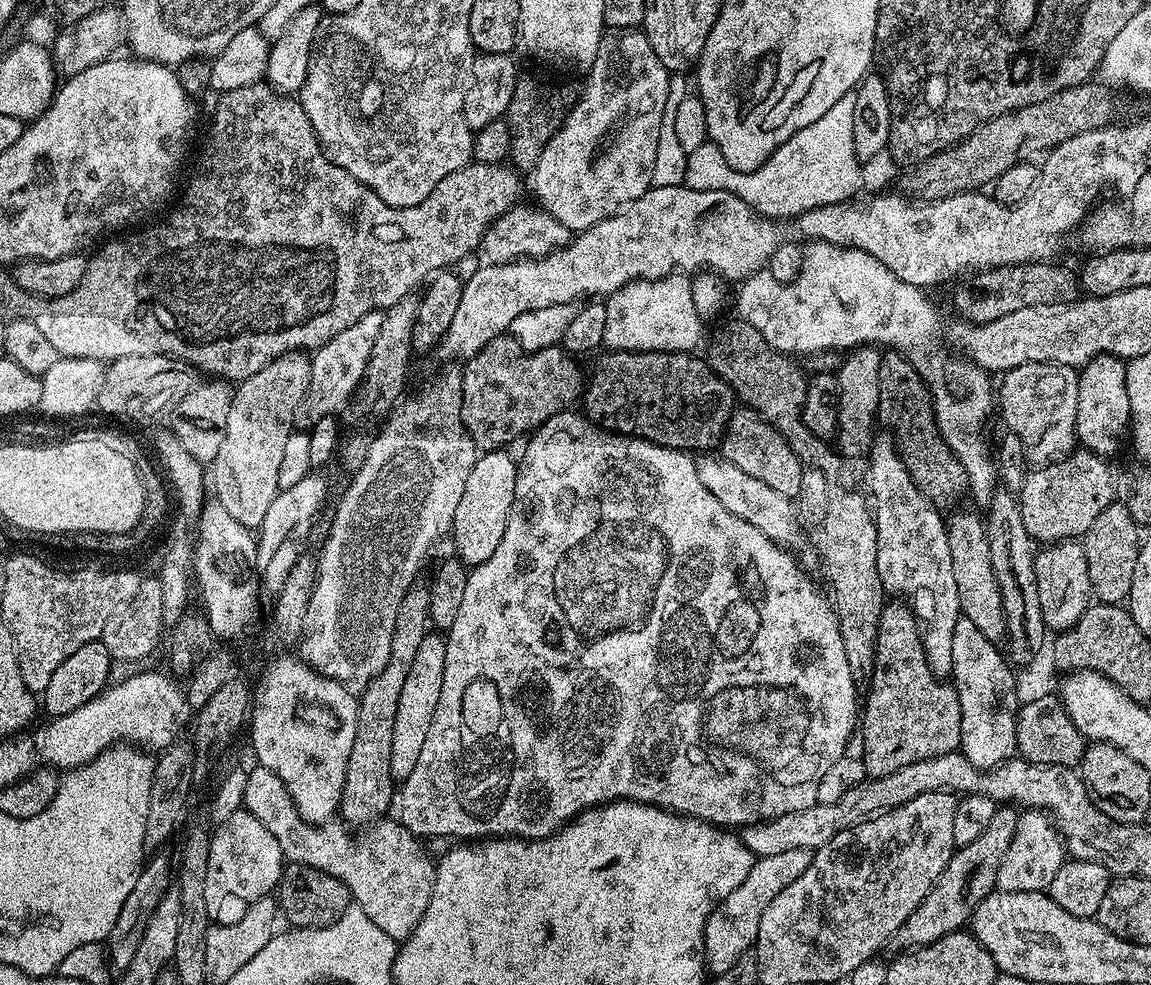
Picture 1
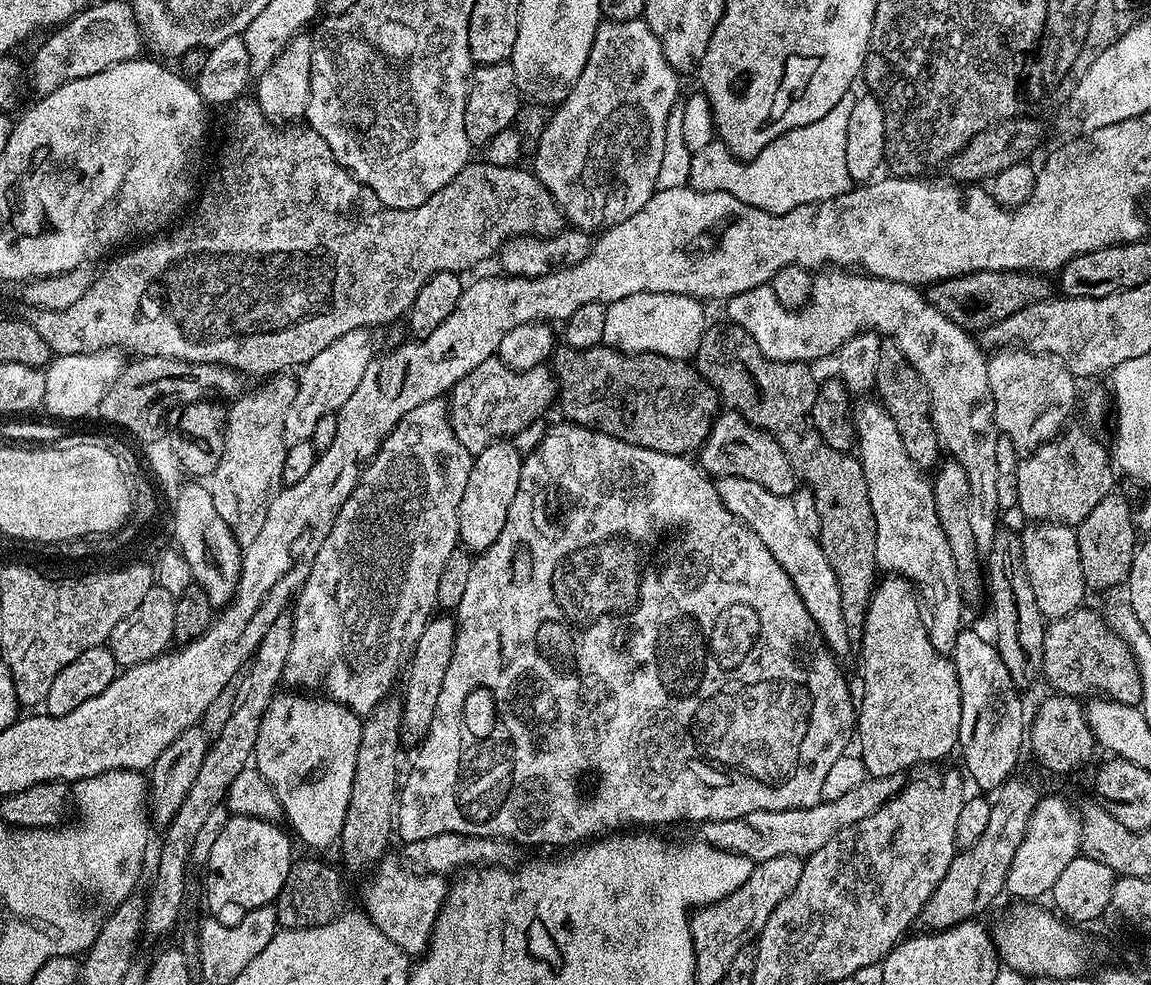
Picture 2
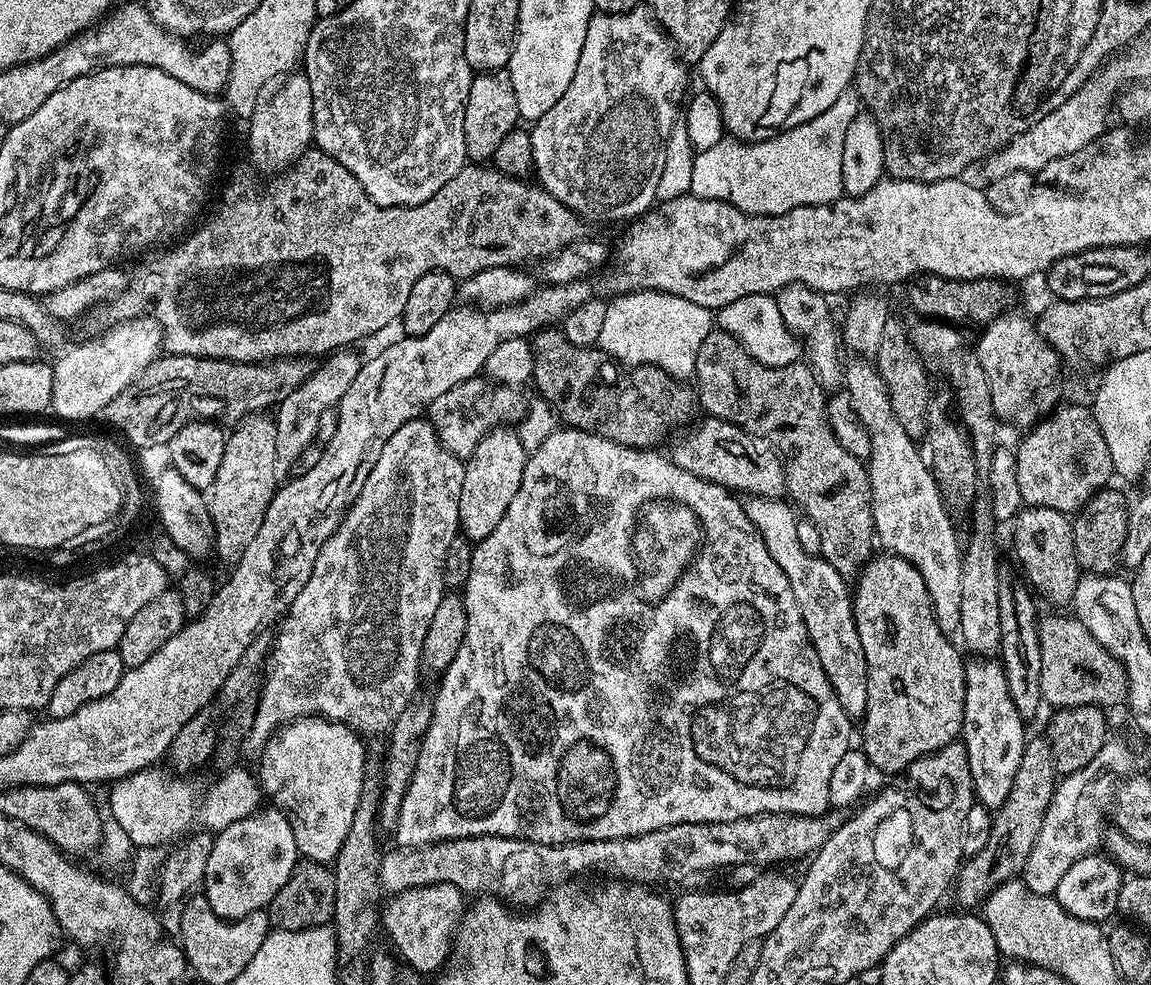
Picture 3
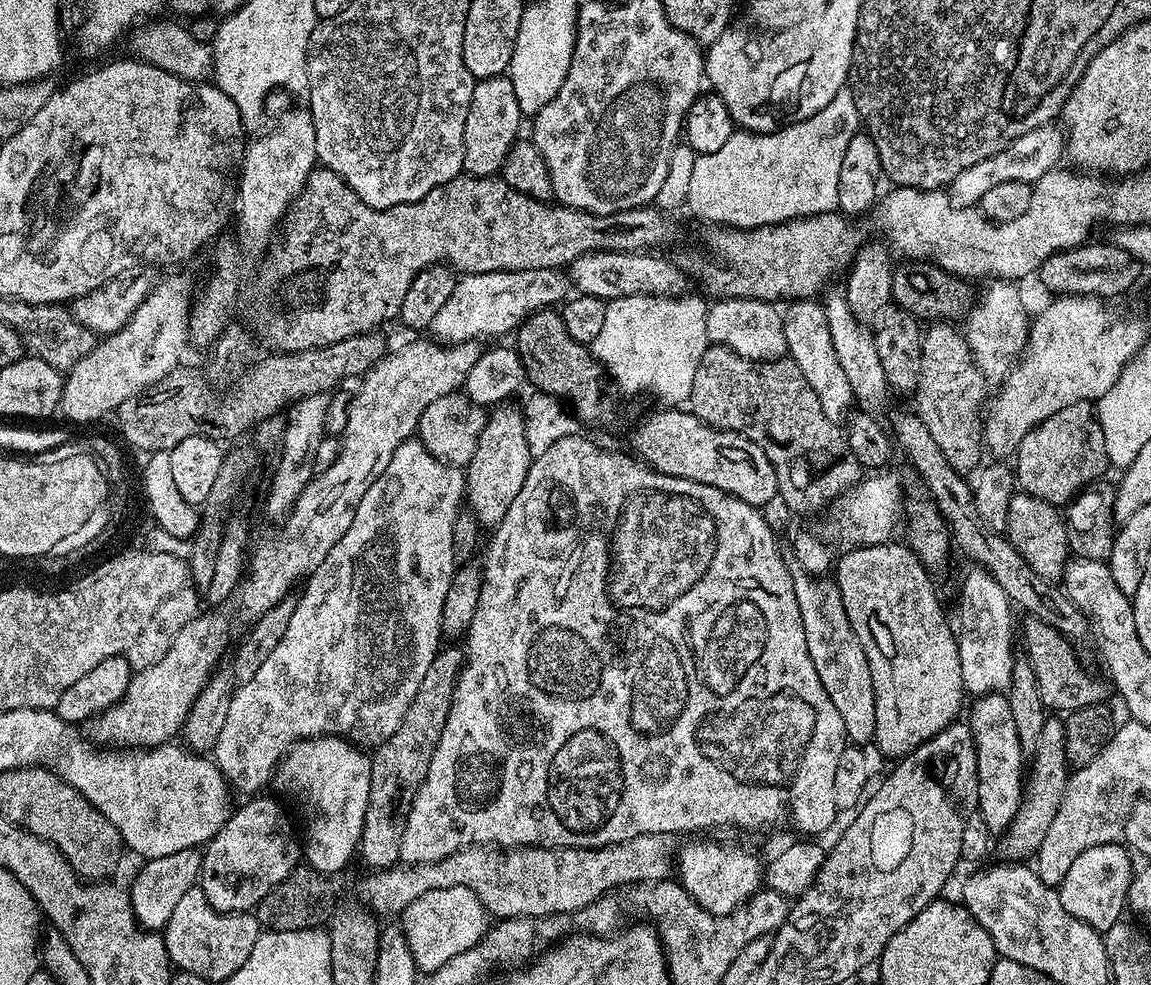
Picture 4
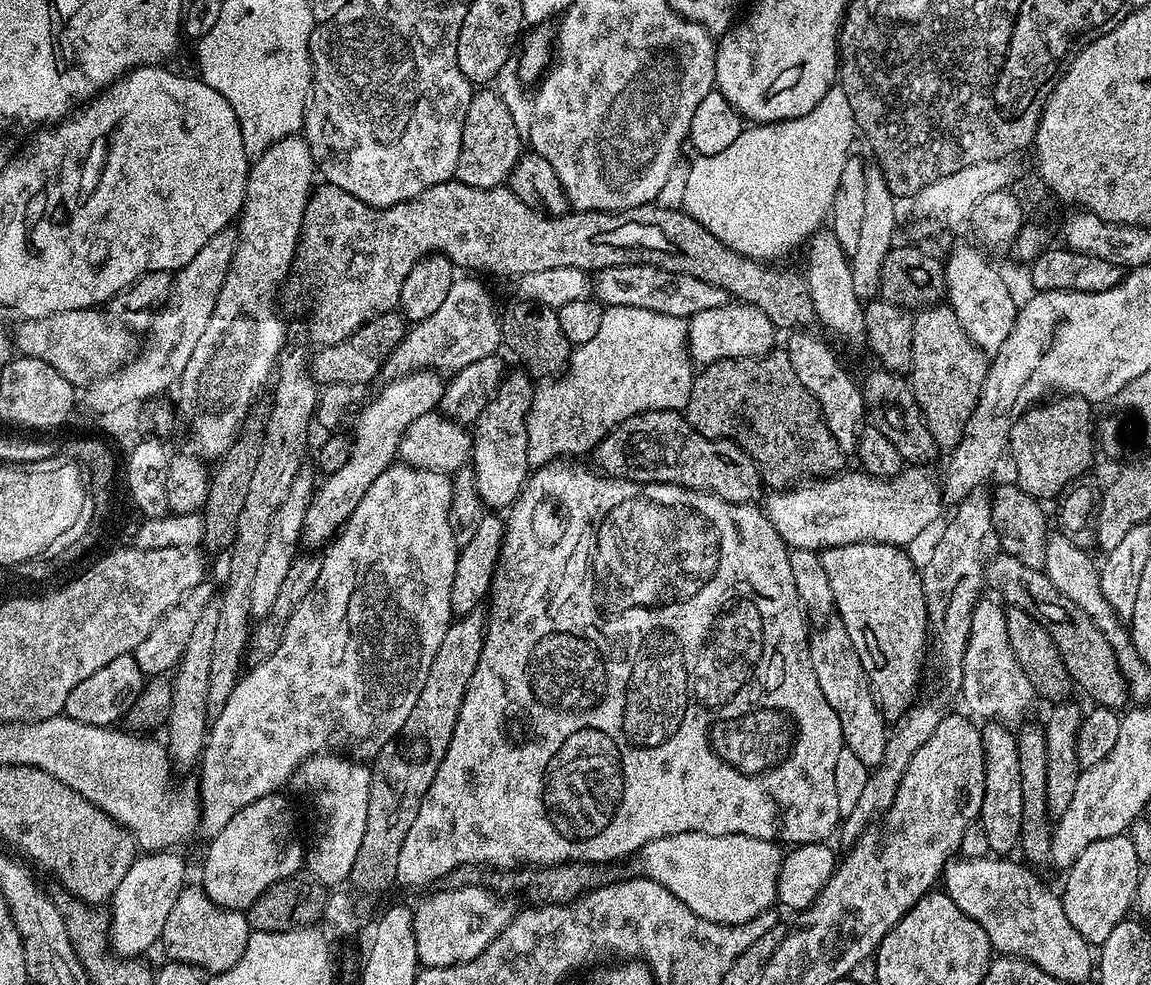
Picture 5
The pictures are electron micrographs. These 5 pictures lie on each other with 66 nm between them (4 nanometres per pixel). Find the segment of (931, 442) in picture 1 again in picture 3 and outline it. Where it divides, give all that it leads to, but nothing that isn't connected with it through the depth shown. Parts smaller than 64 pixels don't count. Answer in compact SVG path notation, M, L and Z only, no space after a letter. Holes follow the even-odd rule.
M890 318L882 329L882 339L874 357L876 368L880 371L882 382L886 382L886 390L890 394L890 406L894 410L894 418L902 422L902 430L914 438L925 435L928 426L928 401L932 393L928 390L928 372L925 361L912 344L909 325L896 318Z

